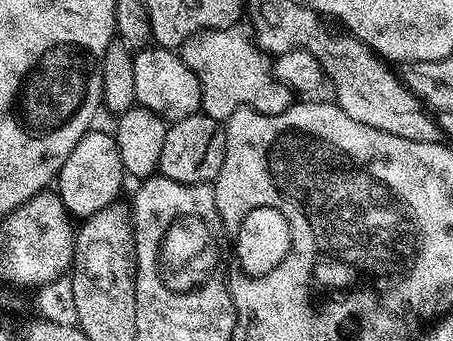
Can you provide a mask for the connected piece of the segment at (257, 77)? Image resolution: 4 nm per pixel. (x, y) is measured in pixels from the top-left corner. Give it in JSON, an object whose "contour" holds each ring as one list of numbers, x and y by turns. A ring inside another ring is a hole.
{"contour":[[235,25,197,31,180,48,182,59,196,73,202,94,201,114,224,121,241,107,251,107,265,115,284,113,296,102,289,83,278,80,269,54,258,46,255,33,249,26]]}

